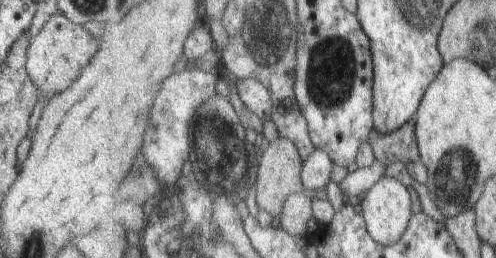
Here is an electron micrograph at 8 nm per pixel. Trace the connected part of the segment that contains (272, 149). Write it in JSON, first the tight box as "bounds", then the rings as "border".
{"bounds":[257,135,308,216],"border":[[[282,135],[269,143],[267,151],[263,152],[261,157],[257,183],[259,206],[273,216],[282,216],[287,200],[292,195],[308,191],[303,177],[306,160],[304,160],[299,146],[292,139]]]}

